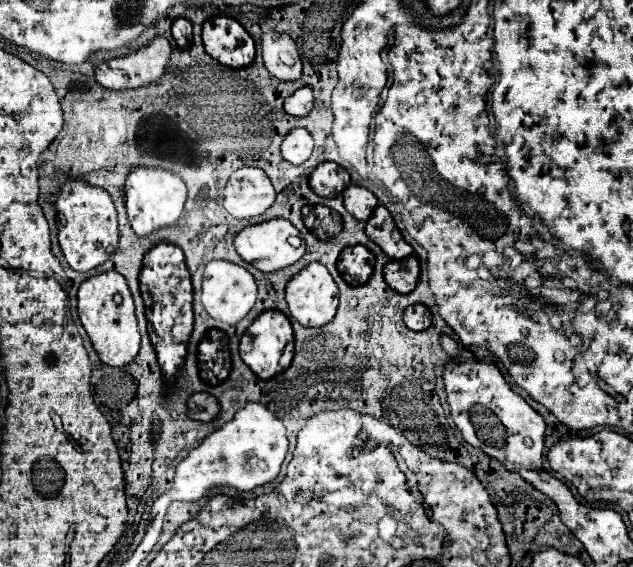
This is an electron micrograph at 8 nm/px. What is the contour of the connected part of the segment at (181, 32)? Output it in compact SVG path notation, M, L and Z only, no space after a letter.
M178 18L172 24L172 36L174 36L176 46L186 50L192 44L192 24L186 18Z

